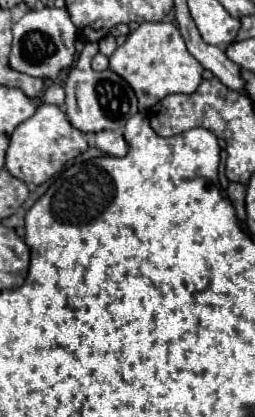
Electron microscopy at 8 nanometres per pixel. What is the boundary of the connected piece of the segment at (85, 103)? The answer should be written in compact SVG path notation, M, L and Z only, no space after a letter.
M92 42L86 44L78 62L68 72L68 78L64 84L68 120L74 128L78 128L84 134L86 132L100 132L100 130L114 130L114 132L124 130L126 120L138 112L136 94L134 94L132 86L122 76L118 76L116 72L92 70L90 56L92 56Z

